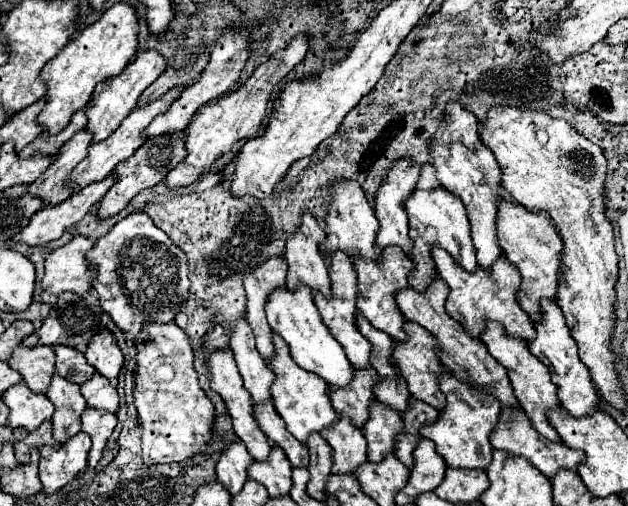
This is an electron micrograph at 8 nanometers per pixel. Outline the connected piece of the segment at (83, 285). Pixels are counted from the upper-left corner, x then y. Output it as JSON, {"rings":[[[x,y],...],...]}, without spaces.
{"rings":[[[74,236],[68,244],[50,252],[44,262],[44,278],[42,286],[42,302],[56,304],[60,292],[74,292],[78,296],[92,290],[92,276],[86,268],[86,252],[92,248],[92,240],[86,236]]]}

